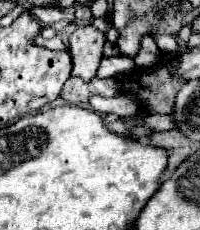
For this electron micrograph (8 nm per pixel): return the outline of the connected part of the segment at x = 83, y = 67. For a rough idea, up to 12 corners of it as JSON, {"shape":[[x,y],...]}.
{"shape":[[81,24],[69,38],[71,74],[95,78],[105,32]]}

